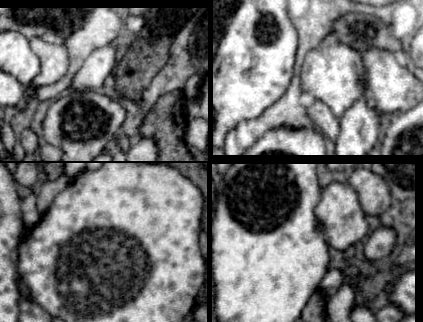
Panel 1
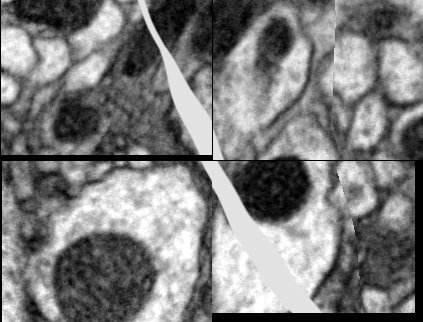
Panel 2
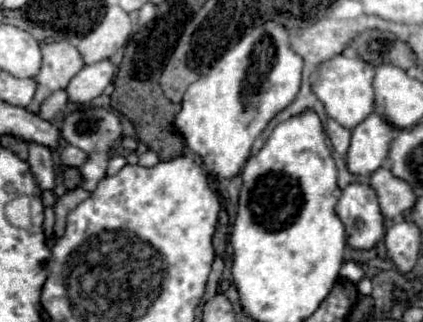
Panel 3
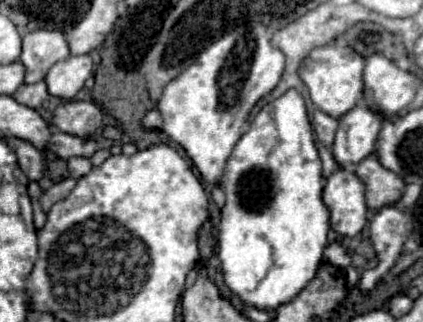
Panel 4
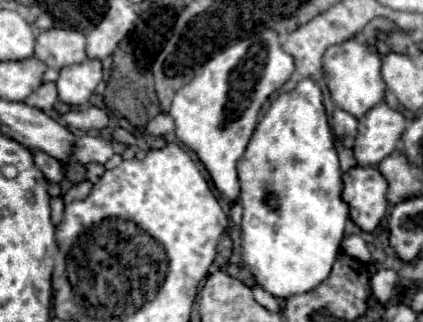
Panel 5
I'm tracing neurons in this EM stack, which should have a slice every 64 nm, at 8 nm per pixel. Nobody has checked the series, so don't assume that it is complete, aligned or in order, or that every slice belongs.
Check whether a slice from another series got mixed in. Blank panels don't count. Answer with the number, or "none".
none

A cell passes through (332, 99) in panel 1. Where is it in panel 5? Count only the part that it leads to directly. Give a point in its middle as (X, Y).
(353, 72)

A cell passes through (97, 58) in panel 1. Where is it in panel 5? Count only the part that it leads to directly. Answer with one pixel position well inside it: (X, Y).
(77, 85)

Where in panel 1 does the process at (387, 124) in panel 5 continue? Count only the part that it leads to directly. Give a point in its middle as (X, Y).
(360, 131)

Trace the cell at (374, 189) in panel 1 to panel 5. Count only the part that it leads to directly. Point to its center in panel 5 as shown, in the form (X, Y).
(405, 180)

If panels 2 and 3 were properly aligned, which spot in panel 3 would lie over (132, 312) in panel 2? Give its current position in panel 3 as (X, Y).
(142, 308)

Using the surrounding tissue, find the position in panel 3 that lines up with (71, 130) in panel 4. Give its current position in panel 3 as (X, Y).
(89, 141)

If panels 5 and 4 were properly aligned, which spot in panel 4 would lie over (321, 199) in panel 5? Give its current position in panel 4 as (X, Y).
(305, 198)

